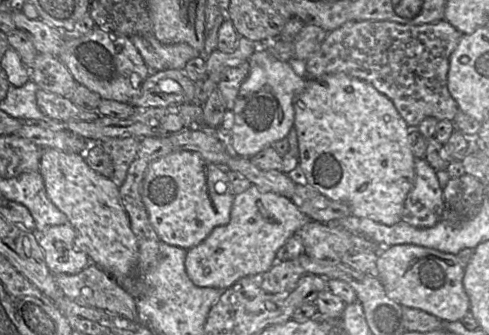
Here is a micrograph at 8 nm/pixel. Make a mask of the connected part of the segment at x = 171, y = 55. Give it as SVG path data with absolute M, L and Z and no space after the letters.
M133 35L130 41L138 50L150 74L168 69L183 71L187 62L200 53L187 43L163 44L151 35Z

